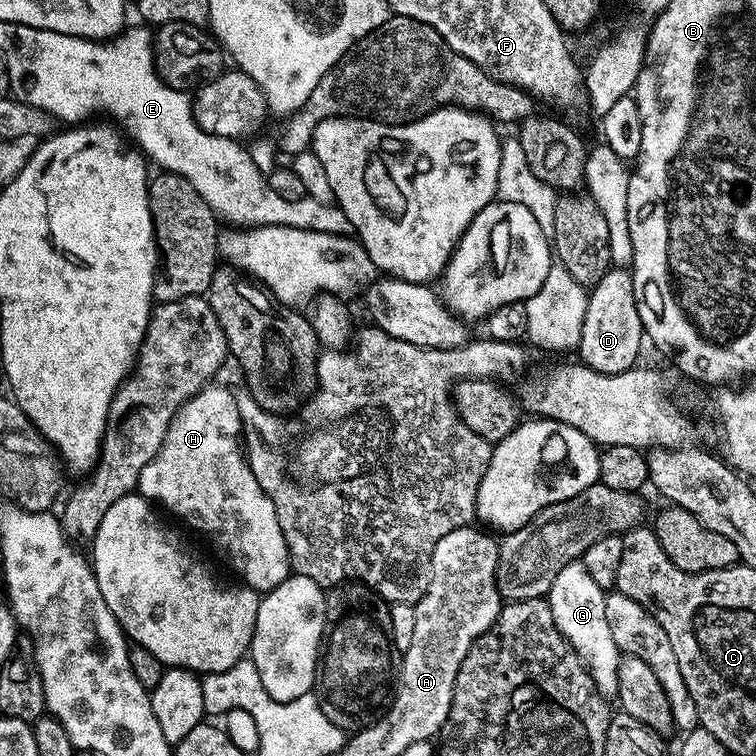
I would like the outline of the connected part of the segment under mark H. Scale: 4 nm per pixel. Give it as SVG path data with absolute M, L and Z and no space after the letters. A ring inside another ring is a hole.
M217 382L209 383L198 394L194 394L174 414L166 430L166 438L140 475L139 495L155 502L161 509L173 512L192 528L212 539L212 544L228 559L228 564L237 572L239 579L261 594L281 584L290 574L288 543L283 537L274 502L259 485L254 470L242 447L240 405L238 396Z

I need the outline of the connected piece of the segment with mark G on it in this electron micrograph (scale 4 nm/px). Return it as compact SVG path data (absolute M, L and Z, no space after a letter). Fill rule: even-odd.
M577 562L558 570L546 599L558 630L568 639L570 646L586 666L598 690L606 698L615 698L618 694L618 666L622 653L614 642L610 622L606 622L605 589L600 588L594 578L590 578L590 570L586 570L583 562Z

